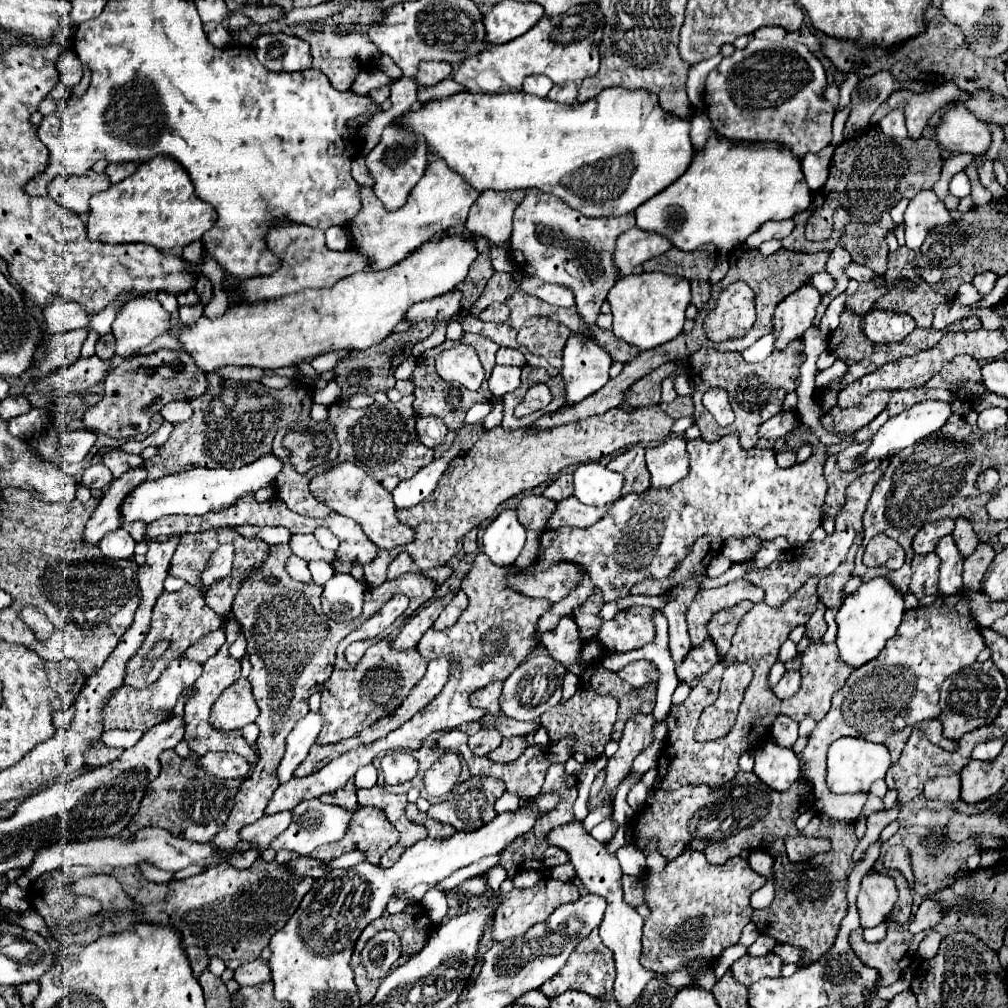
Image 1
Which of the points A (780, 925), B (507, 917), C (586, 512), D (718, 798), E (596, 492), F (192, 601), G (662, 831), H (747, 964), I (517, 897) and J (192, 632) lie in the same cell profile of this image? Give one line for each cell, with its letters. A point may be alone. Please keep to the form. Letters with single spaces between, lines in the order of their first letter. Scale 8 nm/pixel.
A
B I
C
D G
E
F J
H

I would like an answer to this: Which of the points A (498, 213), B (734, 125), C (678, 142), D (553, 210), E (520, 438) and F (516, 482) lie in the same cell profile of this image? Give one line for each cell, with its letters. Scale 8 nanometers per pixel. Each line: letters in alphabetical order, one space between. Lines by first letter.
A
B
C
D
E F

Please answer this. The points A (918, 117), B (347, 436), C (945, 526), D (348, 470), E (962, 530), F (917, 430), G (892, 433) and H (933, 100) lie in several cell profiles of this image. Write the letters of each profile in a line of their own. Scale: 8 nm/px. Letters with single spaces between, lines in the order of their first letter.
A H
B
C
D
E
F G

